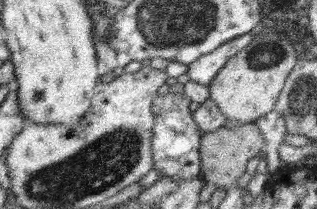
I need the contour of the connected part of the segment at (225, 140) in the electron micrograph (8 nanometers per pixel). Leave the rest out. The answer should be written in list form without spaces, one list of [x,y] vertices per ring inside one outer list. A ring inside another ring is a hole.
[[[255,122],[234,123],[222,126],[215,132],[204,133],[198,152],[201,157],[201,170],[198,176],[206,183],[216,184],[216,188],[228,190],[237,180],[246,174],[247,162],[263,150],[265,141]]]

